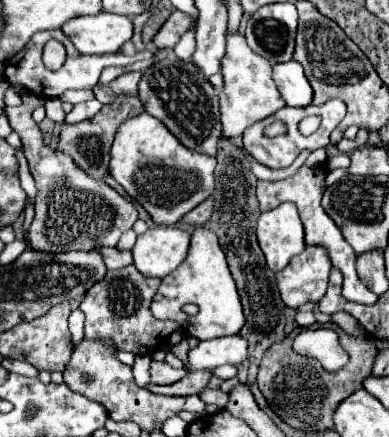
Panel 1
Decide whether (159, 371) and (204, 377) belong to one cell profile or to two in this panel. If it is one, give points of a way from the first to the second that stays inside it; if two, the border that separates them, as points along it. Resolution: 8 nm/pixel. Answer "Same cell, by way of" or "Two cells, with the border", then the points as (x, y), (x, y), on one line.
Two cells, with the border (151, 383), (157, 385), (168, 385), (173, 384), (174, 382), (179, 382), (182, 378), (186, 377), (188, 368)

